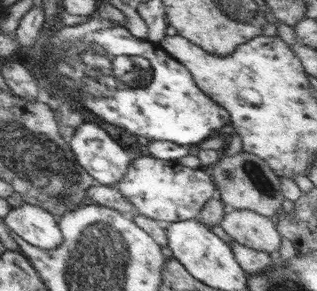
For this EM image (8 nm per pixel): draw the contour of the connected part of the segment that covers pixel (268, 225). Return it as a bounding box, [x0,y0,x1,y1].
[219,209,282,256]

